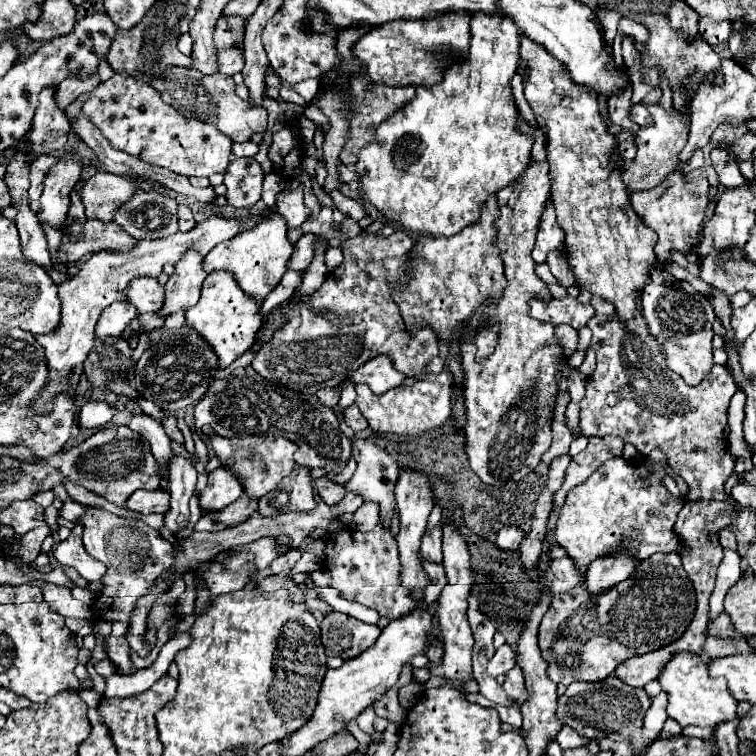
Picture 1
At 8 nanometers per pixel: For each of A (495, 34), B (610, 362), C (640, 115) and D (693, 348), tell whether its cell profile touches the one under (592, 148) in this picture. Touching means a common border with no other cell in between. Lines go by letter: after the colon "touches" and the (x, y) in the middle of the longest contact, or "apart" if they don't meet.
A: touches (518, 49)
B: touches (615, 309)
C: apart
D: touches (647, 283)

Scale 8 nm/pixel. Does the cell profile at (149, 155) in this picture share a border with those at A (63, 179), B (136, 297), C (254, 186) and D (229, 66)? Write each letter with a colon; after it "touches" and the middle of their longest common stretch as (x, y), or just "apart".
A: apart
B: apart
C: touches (227, 165)
D: apart

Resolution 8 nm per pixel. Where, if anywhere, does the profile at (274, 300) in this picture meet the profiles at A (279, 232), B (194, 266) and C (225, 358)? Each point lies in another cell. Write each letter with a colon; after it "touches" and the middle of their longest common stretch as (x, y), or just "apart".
A: touches (276, 286)
B: apart
C: touches (259, 310)

